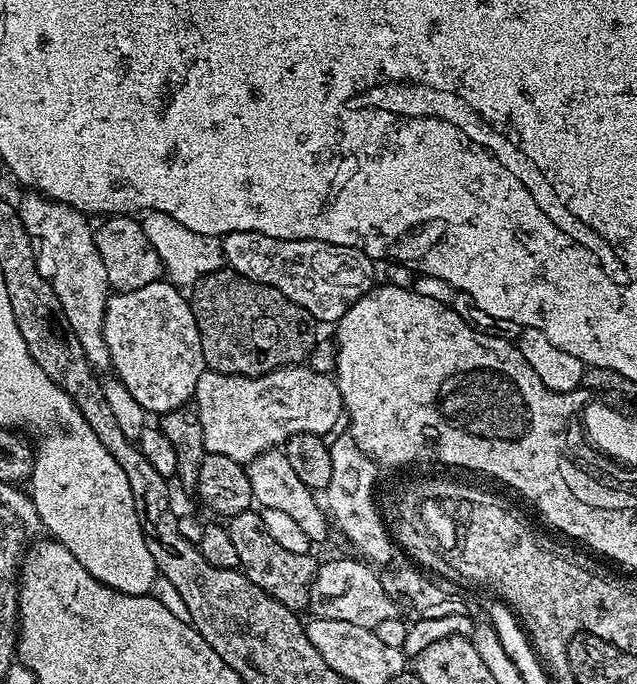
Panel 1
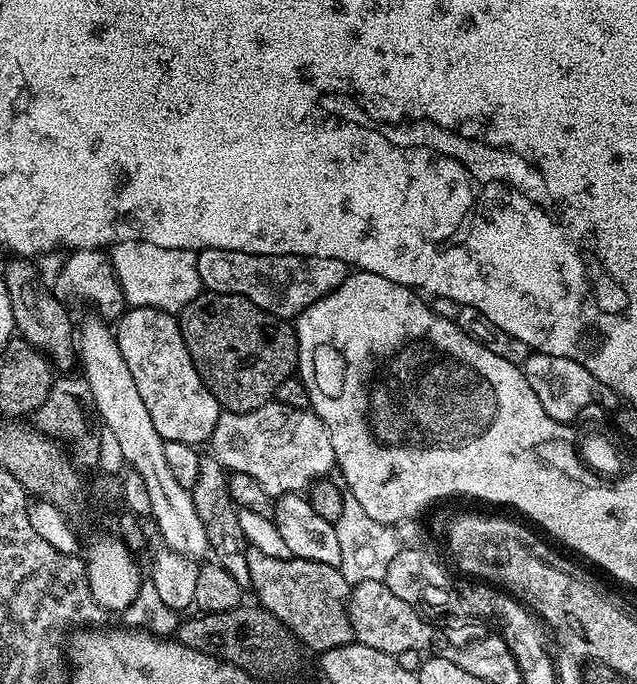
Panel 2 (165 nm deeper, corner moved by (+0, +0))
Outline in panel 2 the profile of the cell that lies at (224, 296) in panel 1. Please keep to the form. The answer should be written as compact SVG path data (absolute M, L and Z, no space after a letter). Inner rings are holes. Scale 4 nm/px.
M220 292L217 296L200 296L188 312L184 312L182 342L186 342L186 350L202 378L202 382L214 394L221 409L230 412L249 412L259 404L271 401L276 387L295 373L298 368L298 349L296 347L296 332L291 323L286 320L276 324L272 316L264 316L264 312L256 312L252 304L244 304L244 296L232 292Z

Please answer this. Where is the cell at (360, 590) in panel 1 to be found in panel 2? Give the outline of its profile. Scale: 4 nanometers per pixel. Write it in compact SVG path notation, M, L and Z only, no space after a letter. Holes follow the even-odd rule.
M366 580L353 585L346 607L357 643L395 656L405 650L422 652L431 647L434 630L420 616L420 610L411 602L395 596L381 580Z

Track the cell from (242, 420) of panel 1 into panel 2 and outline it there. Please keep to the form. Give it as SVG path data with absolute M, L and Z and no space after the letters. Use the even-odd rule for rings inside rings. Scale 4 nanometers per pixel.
M276 403L259 404L249 412L221 411L210 441L210 454L223 468L258 478L273 498L307 489L315 478L327 477L336 463L323 420L311 410Z

